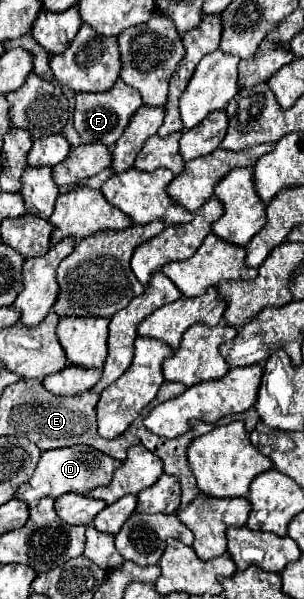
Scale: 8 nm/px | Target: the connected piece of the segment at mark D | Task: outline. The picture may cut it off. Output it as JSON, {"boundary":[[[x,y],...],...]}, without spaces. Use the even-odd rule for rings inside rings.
{"boundary":[[[70,446],[70,448],[56,448],[56,450],[46,450],[42,452],[42,458],[38,462],[38,468],[34,470],[32,478],[26,484],[20,484],[16,490],[16,498],[22,500],[28,508],[36,506],[40,502],[40,498],[50,496],[50,498],[58,498],[62,494],[68,492],[76,492],[76,494],[88,494],[90,490],[98,488],[98,486],[106,486],[112,480],[114,470],[120,466],[122,462],[116,458],[110,458],[106,454],[102,454],[100,450],[92,448],[92,446]]]}

